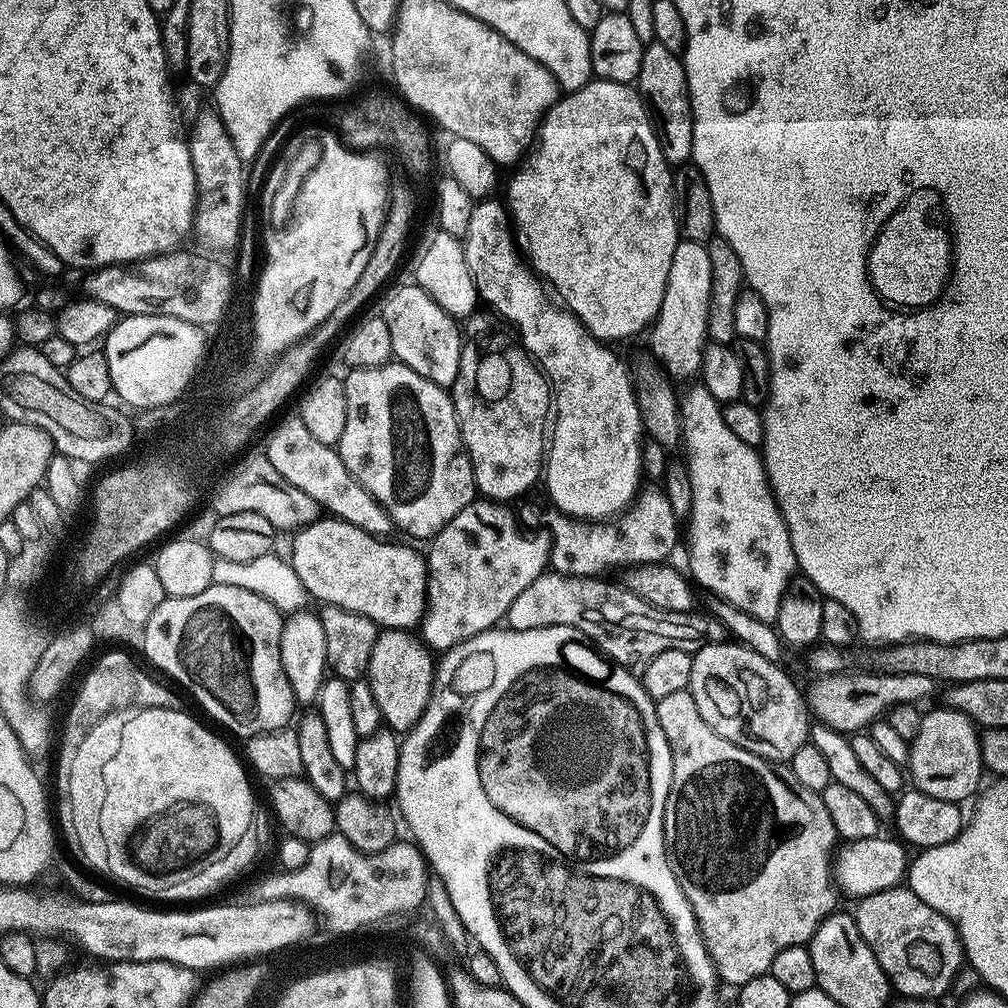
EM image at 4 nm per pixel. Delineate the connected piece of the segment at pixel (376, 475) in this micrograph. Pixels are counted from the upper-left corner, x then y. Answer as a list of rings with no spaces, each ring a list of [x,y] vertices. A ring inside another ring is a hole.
[[[389,362],[377,368],[354,368],[347,374],[349,376],[345,375],[343,377],[344,393],[346,394],[346,430],[342,430],[342,438],[338,445],[338,451],[342,462],[346,466],[346,470],[350,470],[352,477],[384,508],[384,511],[388,513],[389,521],[395,527],[397,524],[402,531],[409,532],[412,536],[425,536],[425,538],[435,536],[467,504],[472,503],[478,496],[476,479],[474,478],[474,470],[472,469],[472,460],[462,447],[460,424],[456,420],[456,408],[452,404],[451,395],[445,389],[441,388],[440,385],[430,382],[426,378],[422,378],[422,374],[410,370],[405,364],[399,362]]]

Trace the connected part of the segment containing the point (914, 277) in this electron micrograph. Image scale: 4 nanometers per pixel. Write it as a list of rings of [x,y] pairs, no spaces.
[[[920,194],[915,199],[905,200],[894,215],[891,216],[872,243],[868,252],[868,277],[872,279],[872,287],[880,295],[881,300],[900,310],[927,308],[935,300],[939,300],[944,291],[948,277],[952,275],[952,242],[947,231],[932,224],[932,212],[928,209],[927,195]]]

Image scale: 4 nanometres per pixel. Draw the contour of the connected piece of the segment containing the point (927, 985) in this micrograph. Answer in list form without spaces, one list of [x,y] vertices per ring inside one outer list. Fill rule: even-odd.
[[[907,886],[887,888],[869,896],[861,896],[857,904],[860,905],[854,909],[854,915],[858,930],[870,950],[874,950],[874,958],[878,958],[882,970],[888,976],[889,985],[895,991],[897,988],[901,997],[937,998],[951,986],[960,963],[965,963],[966,955],[955,926],[942,914],[938,914],[938,910],[926,906],[926,902],[922,902],[922,898],[918,898],[918,894],[914,894]]]

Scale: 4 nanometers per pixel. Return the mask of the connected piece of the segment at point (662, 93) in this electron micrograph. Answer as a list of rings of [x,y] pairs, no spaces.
[[[655,42],[649,43],[642,54],[638,91],[651,115],[652,127],[656,130],[656,137],[662,146],[662,154],[668,159],[669,165],[683,166],[689,163],[692,159],[692,147],[694,146],[694,114],[692,113],[692,99],[688,93],[688,79],[683,59],[670,54],[670,50],[666,50],[666,46]]]

